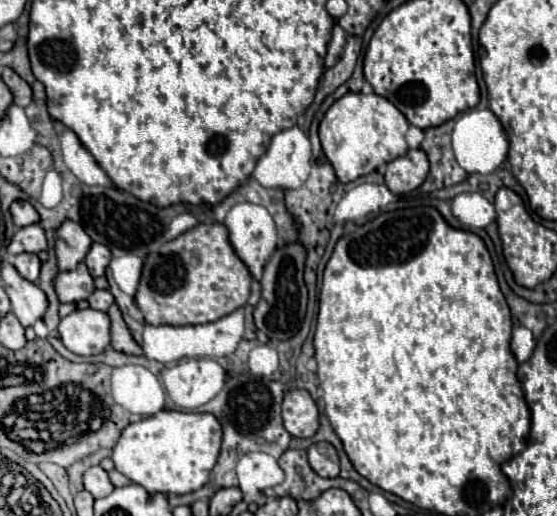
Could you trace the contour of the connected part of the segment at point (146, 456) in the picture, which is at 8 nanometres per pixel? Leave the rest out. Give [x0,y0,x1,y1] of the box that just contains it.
[111,410,221,498]

